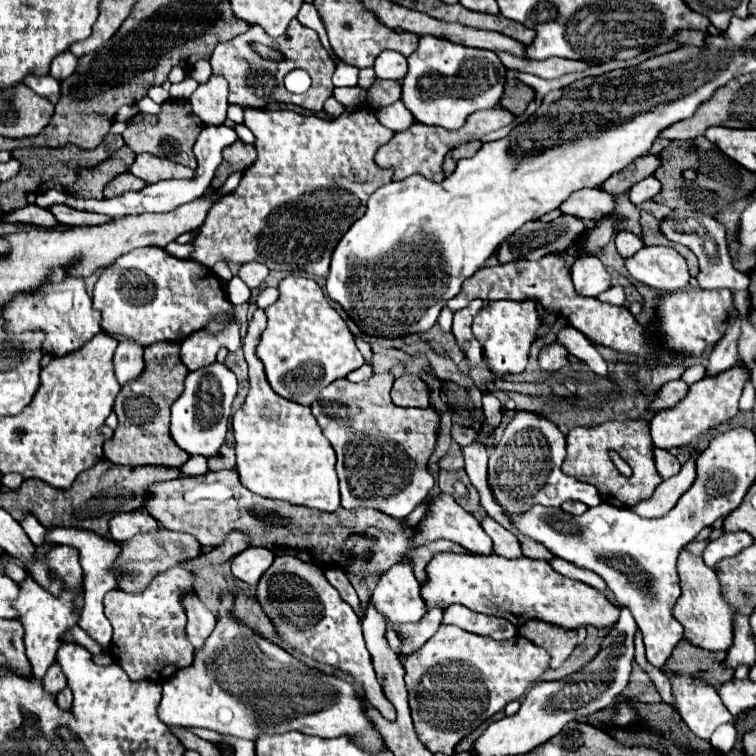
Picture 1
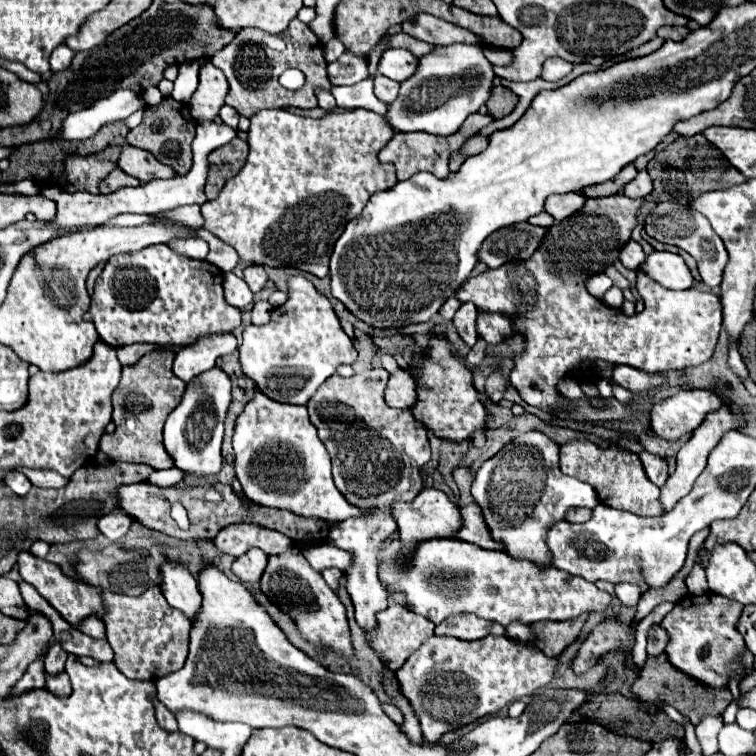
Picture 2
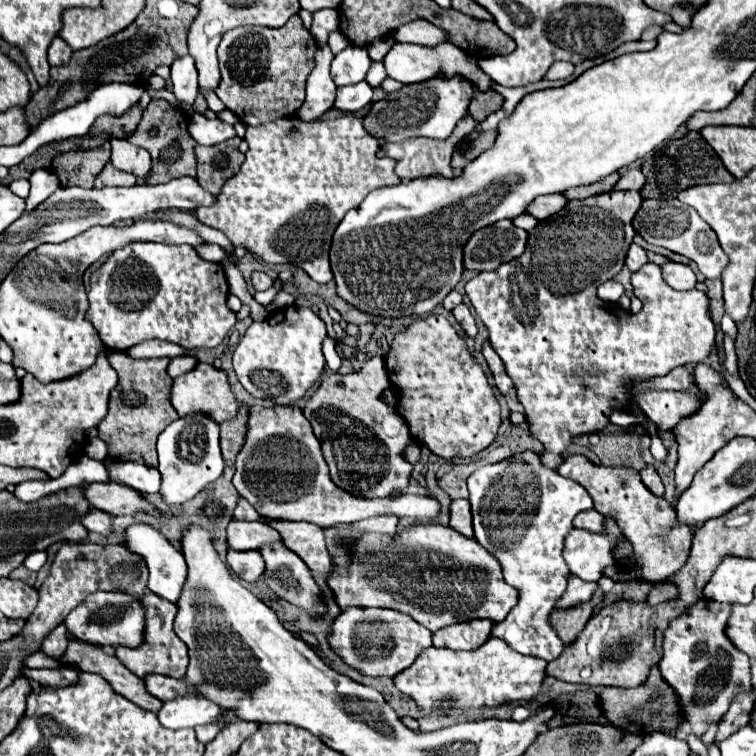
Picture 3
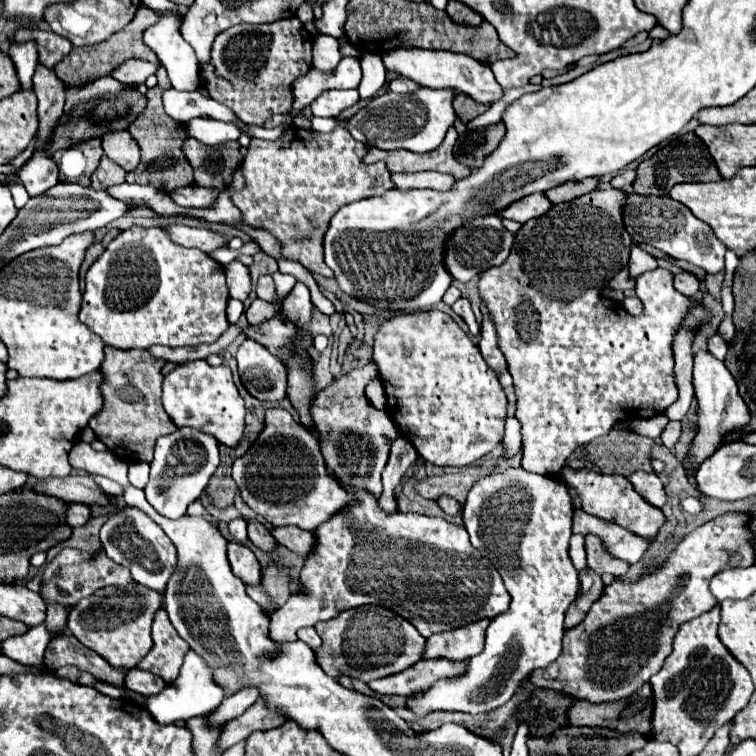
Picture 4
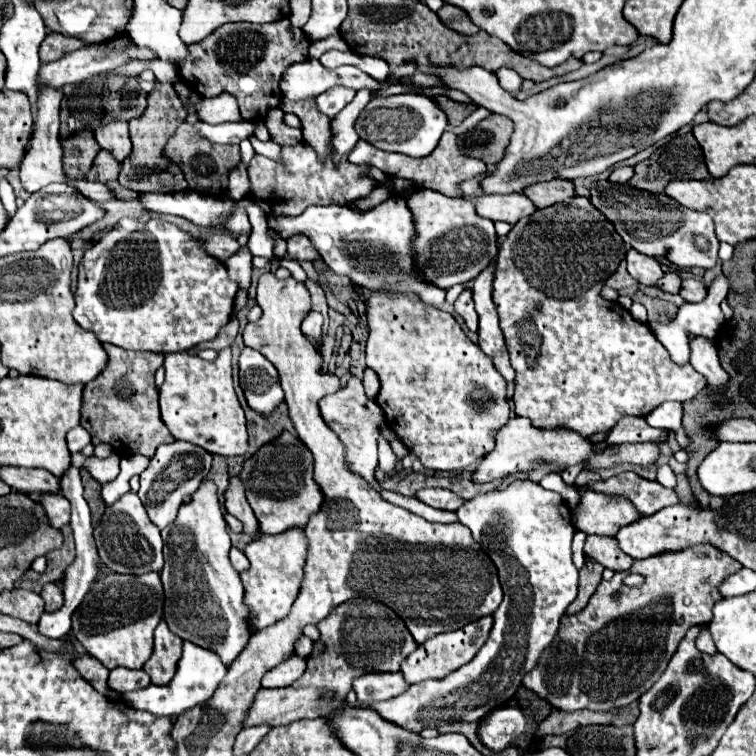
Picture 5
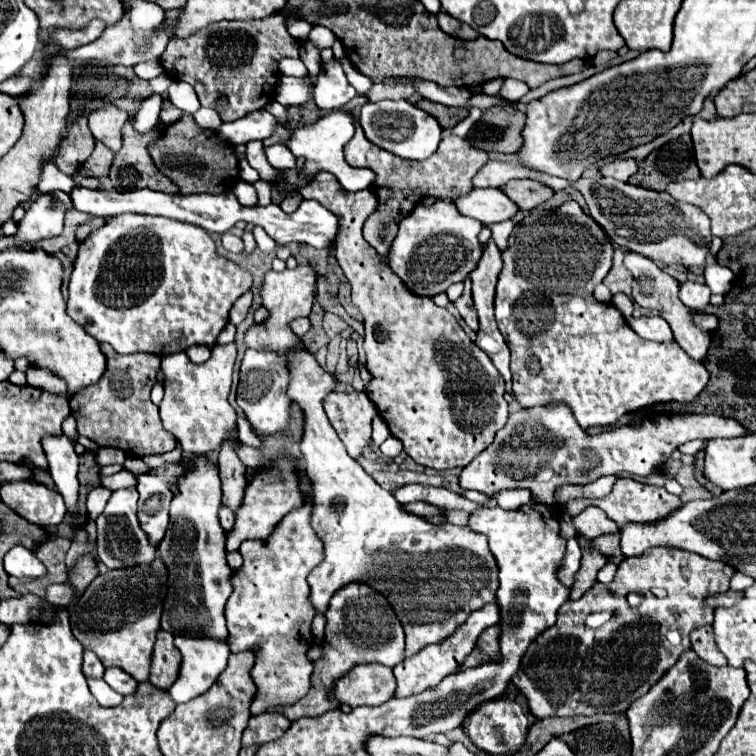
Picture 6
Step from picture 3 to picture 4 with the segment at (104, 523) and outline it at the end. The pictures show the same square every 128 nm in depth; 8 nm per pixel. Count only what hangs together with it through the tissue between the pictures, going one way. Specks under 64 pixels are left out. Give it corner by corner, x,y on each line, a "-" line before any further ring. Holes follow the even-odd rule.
68,504
68,526
82,526
86,520
90,520
90,508
86,504

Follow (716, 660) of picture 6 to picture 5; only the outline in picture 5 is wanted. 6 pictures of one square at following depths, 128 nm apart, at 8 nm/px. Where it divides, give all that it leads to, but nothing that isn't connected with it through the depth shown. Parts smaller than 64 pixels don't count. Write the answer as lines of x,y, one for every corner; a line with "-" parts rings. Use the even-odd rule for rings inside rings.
706,628
700,630
700,634
696,638
696,648
700,648
700,652
706,652
706,654
716,654
716,646
714,646
712,636

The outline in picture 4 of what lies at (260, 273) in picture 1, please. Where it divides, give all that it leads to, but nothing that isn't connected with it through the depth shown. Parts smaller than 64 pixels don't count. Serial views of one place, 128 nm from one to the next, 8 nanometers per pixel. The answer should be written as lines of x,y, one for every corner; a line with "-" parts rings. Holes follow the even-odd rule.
260,276
258,286
256,286
256,294
258,294
260,300
272,302
272,304
278,304
278,302
280,302
280,298
278,298
278,294
276,294
276,286
274,286
272,276

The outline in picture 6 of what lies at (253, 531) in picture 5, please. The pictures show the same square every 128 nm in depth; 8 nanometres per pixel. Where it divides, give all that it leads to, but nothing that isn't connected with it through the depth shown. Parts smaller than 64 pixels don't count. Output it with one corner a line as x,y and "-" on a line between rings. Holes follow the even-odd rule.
230,432
230,438
224,440
218,456
220,478
222,478
222,506
230,510
238,510
244,498
246,488
246,466
236,454
236,432

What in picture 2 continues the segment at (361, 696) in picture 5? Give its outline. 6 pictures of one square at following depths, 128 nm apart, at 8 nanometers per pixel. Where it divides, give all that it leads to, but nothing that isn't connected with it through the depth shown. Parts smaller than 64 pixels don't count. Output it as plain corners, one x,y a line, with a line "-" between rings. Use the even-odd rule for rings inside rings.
432,636
396,672
402,694
412,702
422,734
430,744
458,726
482,716
498,714
524,696
534,696
552,680
559,656
549,658
530,646
520,646
504,636
486,636
466,642
450,636

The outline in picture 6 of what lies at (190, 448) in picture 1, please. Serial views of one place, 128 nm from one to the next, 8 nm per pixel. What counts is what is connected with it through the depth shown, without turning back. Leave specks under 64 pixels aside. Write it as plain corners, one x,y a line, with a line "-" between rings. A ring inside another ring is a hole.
178,462
138,476
140,500
136,516
140,520
140,528
144,528
152,544
160,544
160,540
164,538
164,532
168,528
170,500
176,488
176,480
182,472
184,468

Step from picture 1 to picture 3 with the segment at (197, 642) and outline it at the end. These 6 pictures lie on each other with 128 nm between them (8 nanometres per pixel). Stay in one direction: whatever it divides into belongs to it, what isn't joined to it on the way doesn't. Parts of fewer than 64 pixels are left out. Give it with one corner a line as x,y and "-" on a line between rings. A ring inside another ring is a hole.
130,524
124,530
124,546
128,548
128,552
138,554
144,560
144,564
148,566
148,588
156,596
176,602
182,592
182,586
186,582
186,562
184,562
180,548
176,544
168,542
166,536
162,536
156,528
148,526
148,524

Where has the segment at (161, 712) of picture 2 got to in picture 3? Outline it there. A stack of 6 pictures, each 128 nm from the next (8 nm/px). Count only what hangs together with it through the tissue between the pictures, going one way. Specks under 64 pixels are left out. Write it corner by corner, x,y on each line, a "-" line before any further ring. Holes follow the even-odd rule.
70,640
66,652
58,658
58,662
78,668
82,672
98,674
104,680
108,678
120,696
132,700
136,706
144,710
158,712
162,706
158,698
154,698
144,690
144,684
136,674
132,674
114,654
110,654
100,646
90,646
80,640

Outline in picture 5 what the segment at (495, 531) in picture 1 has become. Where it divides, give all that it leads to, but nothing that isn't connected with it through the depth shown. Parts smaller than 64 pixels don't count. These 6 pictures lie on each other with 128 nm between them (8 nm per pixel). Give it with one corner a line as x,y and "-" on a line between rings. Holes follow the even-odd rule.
420,488
416,492
416,498
428,506
440,508
440,510
458,510
464,504
464,498
456,496
450,490
442,490
442,488
424,488
424,490

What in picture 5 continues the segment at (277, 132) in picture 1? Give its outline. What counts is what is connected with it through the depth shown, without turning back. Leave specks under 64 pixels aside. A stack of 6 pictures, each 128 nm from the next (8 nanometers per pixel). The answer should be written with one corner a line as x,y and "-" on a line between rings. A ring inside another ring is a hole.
298,142
296,146
284,146
282,148
282,162
274,162
264,156
254,156
252,164
248,166
250,176
250,196
254,202
270,216
296,216
302,214
308,206
316,204
348,204
356,198
362,198
370,194
378,184
370,178
362,176
368,166
354,166
342,156
340,166
332,164
332,154
328,154
326,164
322,164
316,156
316,152
306,146
304,142
-
292,236
288,240
288,256
298,262
320,260
320,254
316,252
316,248
312,248
312,244
310,244
310,240
306,240
306,236

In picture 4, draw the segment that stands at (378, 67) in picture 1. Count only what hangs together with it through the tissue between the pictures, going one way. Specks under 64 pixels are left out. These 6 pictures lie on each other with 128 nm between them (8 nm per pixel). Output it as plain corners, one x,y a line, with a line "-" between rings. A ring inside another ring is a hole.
398,48
394,52
382,54
382,62
386,70
396,70
400,76
406,76
420,86
426,88
454,88
456,92
464,92
479,103
495,102
495,97
501,97
503,89
496,82
490,66
472,60
470,56
460,56
444,50
420,50
420,48

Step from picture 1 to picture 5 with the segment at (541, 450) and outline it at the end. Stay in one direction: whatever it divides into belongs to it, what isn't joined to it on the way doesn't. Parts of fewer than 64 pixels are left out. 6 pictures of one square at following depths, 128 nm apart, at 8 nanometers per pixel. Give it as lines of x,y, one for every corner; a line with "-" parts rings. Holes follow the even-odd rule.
516,480
506,490
478,494
476,498
464,502
464,506
458,508
456,514
458,520
470,528
474,540
488,552
488,556
496,564
500,584
504,590
504,600
498,606
498,610
492,614
494,626
490,630
486,644
468,664
454,670
444,680
426,680
410,686
408,692
402,692
396,698
376,702
372,706
364,706
380,712
384,720
408,732
420,732
424,728
440,728
452,722
478,722
488,712
492,712
492,708
506,704
516,694
522,676
536,666
542,650
552,644
558,632
560,618
578,592
578,570
572,562
572,552
570,552
570,544
576,528
572,524
572,510
568,508
568,504
562,500
560,494
544,490
540,484
530,480

